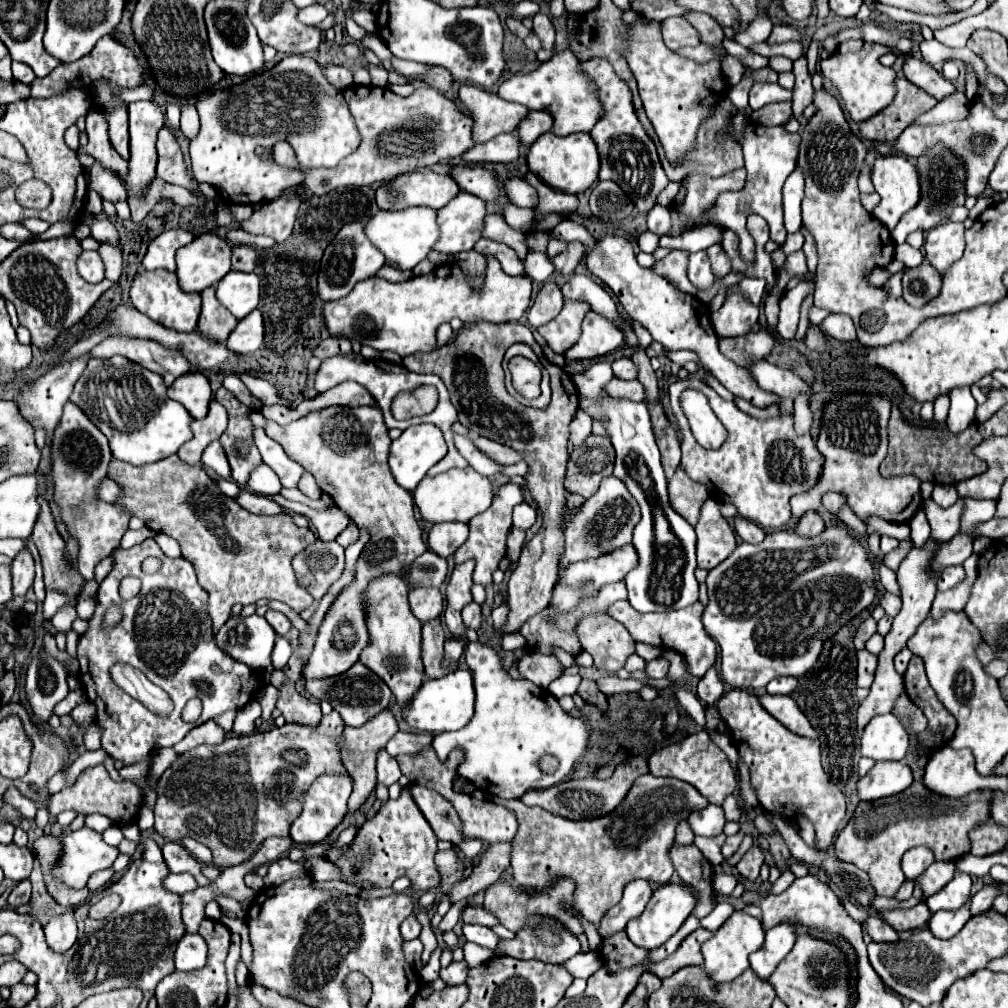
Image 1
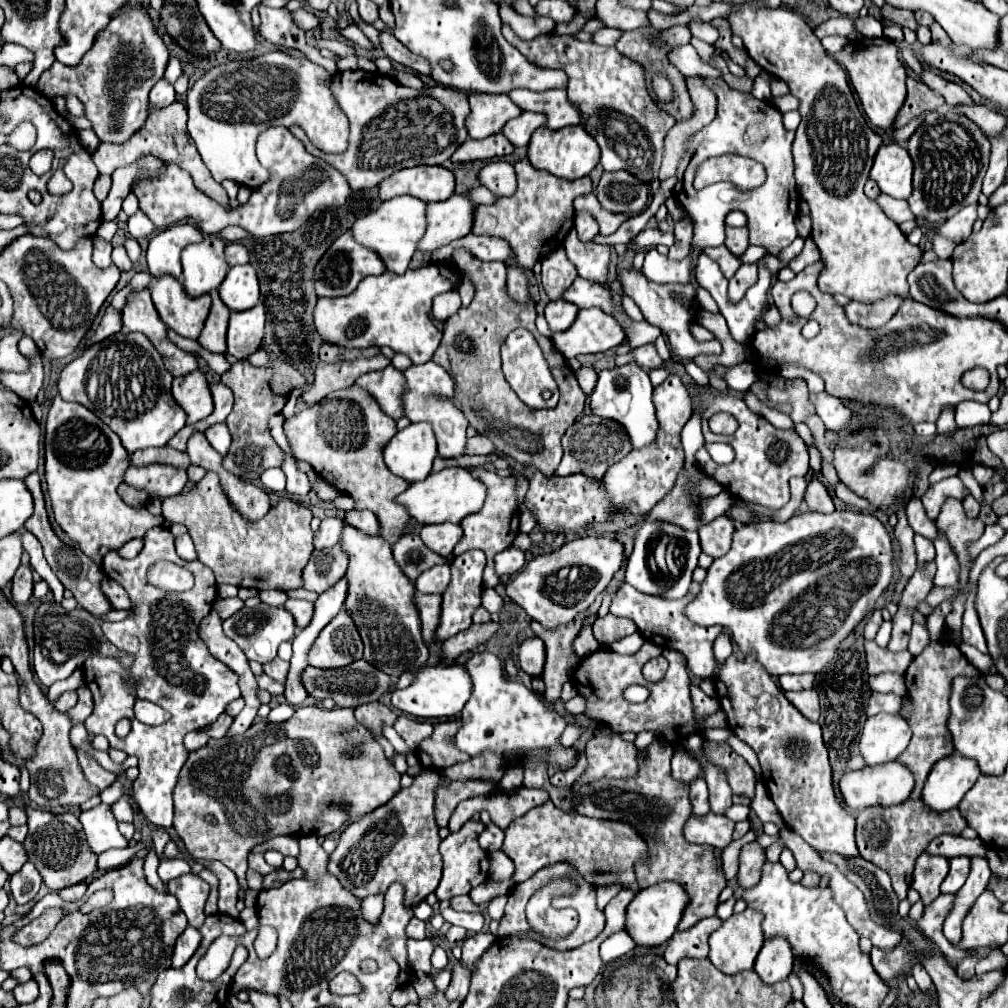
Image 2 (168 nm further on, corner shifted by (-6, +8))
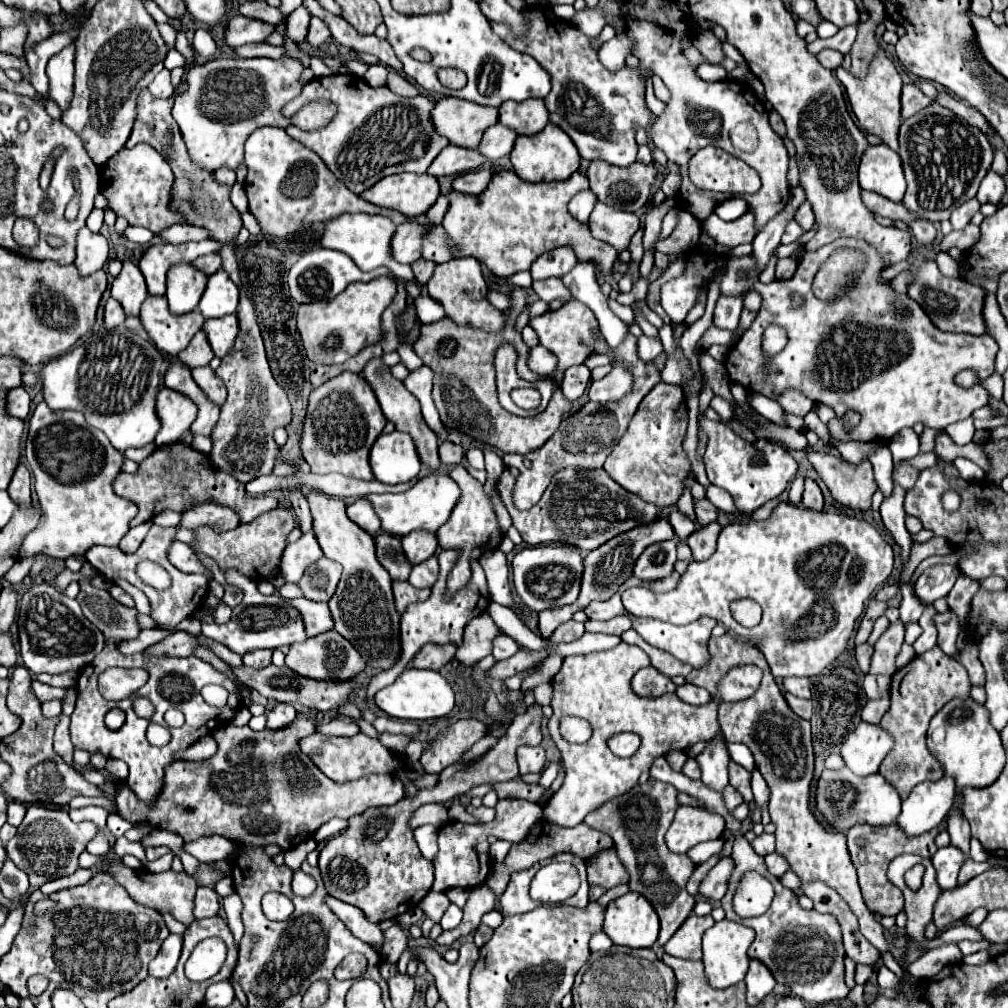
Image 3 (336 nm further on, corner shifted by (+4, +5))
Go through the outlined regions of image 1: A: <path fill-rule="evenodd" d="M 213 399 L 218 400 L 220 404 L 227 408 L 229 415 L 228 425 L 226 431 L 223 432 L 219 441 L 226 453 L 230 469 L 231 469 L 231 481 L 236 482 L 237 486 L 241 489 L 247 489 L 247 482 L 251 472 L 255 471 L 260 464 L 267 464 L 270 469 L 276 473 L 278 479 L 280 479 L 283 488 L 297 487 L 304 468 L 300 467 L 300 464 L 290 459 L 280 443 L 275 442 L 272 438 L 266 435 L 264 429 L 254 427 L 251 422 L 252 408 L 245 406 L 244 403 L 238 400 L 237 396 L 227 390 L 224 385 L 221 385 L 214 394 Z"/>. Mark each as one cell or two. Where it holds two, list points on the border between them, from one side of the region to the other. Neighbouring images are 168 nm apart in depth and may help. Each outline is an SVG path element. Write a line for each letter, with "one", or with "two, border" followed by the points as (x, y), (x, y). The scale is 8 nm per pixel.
A: two, border (255, 427), (252, 431), (253, 441), (263, 462)

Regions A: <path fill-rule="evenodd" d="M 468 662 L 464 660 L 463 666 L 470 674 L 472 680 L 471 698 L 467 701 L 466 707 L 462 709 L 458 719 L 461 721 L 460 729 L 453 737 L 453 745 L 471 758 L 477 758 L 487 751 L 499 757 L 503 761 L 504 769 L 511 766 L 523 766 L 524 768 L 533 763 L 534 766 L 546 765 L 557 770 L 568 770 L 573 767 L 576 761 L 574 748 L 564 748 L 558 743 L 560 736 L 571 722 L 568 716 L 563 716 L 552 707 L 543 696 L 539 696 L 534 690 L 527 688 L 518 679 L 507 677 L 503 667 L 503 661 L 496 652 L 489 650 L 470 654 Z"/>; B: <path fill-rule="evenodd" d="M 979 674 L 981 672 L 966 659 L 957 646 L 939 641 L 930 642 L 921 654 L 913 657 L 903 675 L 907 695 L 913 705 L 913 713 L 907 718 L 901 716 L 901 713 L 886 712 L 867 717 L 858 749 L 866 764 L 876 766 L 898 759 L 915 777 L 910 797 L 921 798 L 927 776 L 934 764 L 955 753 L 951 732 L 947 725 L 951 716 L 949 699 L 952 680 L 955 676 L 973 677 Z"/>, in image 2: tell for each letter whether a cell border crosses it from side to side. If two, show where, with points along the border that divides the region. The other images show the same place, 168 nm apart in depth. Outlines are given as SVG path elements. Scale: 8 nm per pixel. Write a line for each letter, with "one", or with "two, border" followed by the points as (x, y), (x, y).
A: one
B: two, border (906, 718), (911, 736), (897, 758)

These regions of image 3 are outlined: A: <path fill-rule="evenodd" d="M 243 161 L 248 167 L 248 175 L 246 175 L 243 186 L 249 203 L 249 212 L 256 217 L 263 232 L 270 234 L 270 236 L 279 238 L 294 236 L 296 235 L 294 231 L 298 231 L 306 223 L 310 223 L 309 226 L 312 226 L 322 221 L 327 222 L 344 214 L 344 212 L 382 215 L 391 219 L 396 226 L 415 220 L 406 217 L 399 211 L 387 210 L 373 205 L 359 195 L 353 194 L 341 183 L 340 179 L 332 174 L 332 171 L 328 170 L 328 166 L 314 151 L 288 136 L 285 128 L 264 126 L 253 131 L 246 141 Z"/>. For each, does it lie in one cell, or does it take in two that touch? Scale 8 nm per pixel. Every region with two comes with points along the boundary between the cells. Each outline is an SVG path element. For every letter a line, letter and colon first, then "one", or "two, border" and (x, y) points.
A: one

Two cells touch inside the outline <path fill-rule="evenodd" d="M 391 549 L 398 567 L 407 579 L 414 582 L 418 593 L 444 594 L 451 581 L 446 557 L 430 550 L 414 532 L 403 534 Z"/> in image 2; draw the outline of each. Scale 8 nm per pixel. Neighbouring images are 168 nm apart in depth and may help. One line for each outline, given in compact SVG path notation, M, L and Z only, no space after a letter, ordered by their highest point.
M414 532L403 534L398 542L391 545L394 560L403 575L414 582L422 572L446 563L446 557L430 550Z
M448 563L422 572L414 581L414 586L421 594L444 594L451 581L451 569Z

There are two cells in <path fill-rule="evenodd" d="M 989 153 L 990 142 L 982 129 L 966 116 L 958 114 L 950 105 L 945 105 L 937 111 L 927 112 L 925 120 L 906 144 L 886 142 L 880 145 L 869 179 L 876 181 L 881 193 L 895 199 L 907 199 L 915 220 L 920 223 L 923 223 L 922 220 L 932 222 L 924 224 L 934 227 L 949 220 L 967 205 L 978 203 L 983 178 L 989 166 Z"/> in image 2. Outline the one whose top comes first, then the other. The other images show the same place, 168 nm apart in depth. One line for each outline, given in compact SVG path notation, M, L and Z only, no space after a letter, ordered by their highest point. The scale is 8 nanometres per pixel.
M950 105L927 112L918 130L906 143L913 168L913 191L907 199L917 222L932 227L944 223L967 205L977 204L989 166L990 142L974 122Z
M886 142L880 145L878 153L875 154L869 179L876 181L881 193L895 199L908 199L913 191L913 168L914 165L906 144Z

